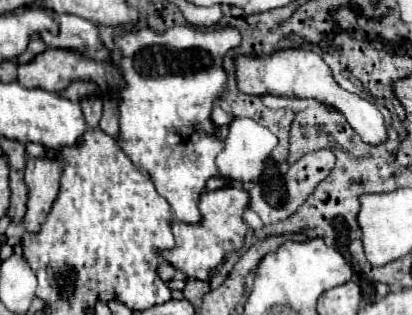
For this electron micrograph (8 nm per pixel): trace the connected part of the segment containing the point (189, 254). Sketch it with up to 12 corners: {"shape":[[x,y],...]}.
{"shape":[[227,186],[199,194],[201,222],[171,222],[159,256],[207,280],[243,246],[249,196]]}

